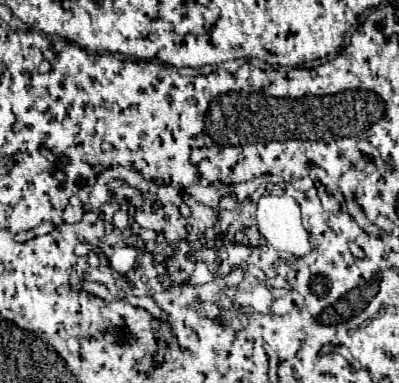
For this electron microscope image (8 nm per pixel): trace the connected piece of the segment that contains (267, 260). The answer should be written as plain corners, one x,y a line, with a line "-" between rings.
260,245
252,249
252,253
248,258
247,264
251,263
259,268
273,267
278,259
278,252
273,247

